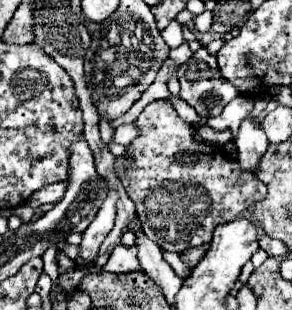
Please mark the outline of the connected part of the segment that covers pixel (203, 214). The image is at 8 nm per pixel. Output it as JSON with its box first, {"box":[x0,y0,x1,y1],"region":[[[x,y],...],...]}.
{"box":[119,99,267,253],"region":[[[169,99],[149,103],[135,125],[139,135],[129,149],[129,155],[135,157],[135,167],[121,171],[119,179],[137,207],[143,233],[161,249],[183,253],[209,243],[219,223],[235,219],[235,215],[265,199],[267,187],[255,173],[243,171],[219,147],[197,141],[195,129],[177,115]]]}

